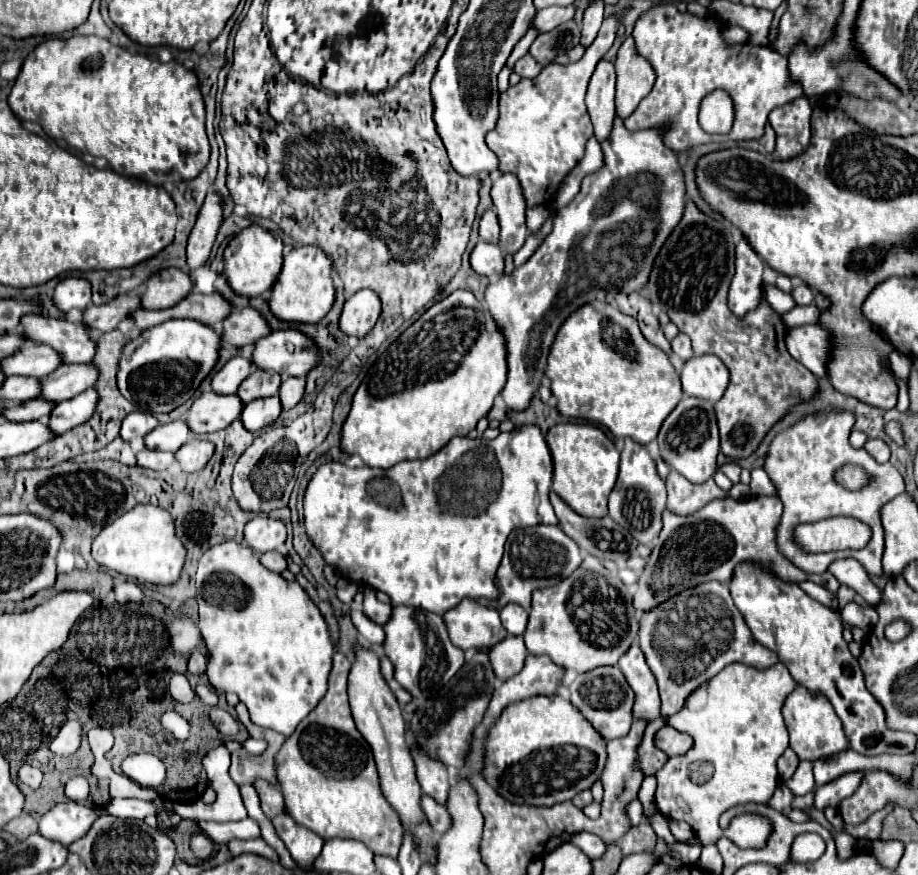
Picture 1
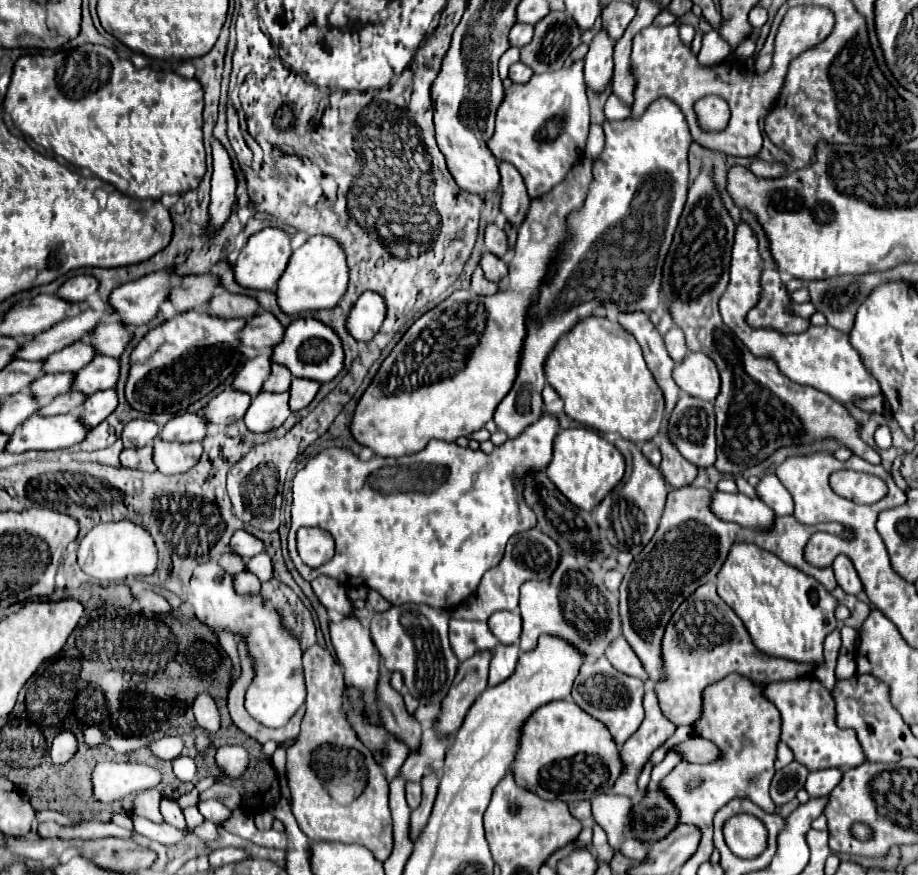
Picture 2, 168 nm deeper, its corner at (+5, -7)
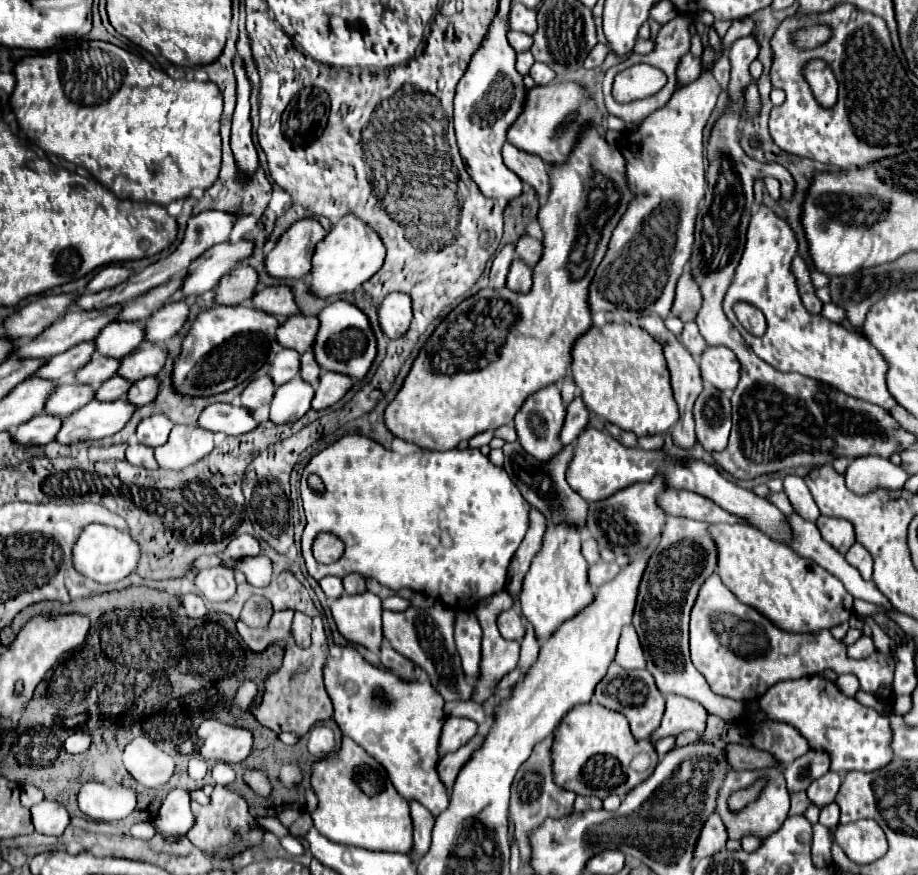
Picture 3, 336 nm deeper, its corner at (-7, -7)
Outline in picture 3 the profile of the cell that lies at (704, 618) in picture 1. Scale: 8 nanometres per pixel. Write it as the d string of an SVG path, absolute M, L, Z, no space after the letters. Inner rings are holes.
M716 574L704 580L692 608L690 654L696 670L706 678L712 692L736 700L758 700L776 682L798 680L804 674L820 674L826 668L832 668L836 674L854 674L864 692L876 694L880 686L892 684L896 666L894 656L886 656L882 652L874 652L864 660L850 660L846 656L846 646L828 630L820 630L816 638L776 630L776 626L772 626L772 622L768 622L768 618L764 618L758 610L738 602L738 598L720 582L720 576ZM734 626L740 626L740 638L732 634Z

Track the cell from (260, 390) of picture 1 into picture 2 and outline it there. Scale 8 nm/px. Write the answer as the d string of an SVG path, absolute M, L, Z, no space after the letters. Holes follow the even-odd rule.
M274 364L272 374L266 378L260 392L286 392L290 388L290 380L292 380L290 370L286 370L280 364Z

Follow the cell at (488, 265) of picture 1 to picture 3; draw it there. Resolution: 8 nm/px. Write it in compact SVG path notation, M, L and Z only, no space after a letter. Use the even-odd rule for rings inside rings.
M516 258L512 262L506 286L514 292L524 292L526 294L532 288L532 268L526 266L524 262L520 262L520 258Z

